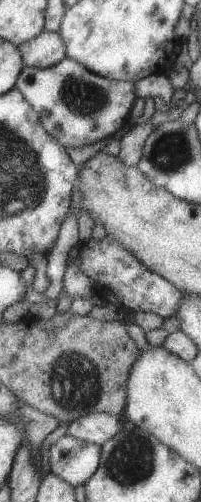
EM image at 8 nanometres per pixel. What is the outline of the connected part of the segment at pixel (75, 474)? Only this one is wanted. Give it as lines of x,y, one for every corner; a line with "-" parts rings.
69,433
51,448
52,471
74,486
85,485
93,479
100,464
101,445

